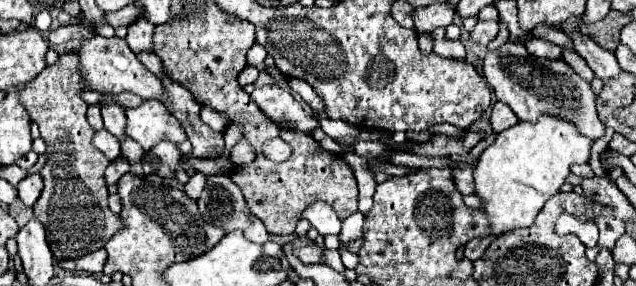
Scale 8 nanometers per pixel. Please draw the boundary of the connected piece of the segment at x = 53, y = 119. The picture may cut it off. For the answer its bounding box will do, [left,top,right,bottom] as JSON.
[20,53,122,261]

